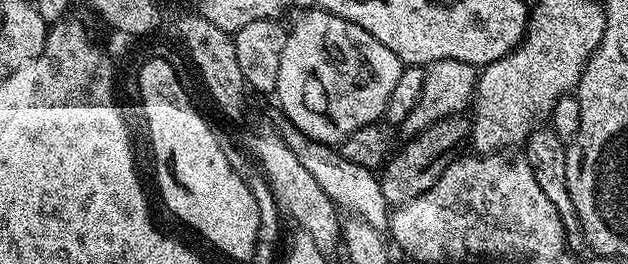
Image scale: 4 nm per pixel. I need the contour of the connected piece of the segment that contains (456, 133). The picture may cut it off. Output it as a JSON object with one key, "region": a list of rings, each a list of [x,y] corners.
{"region":[[[457,114],[448,116],[444,120],[439,120],[437,124],[430,126],[425,132],[419,132],[417,136],[411,137],[407,141],[408,145],[397,156],[395,153],[382,168],[380,185],[386,194],[389,205],[399,206],[405,204],[407,200],[418,198],[418,194],[430,190],[430,186],[434,186],[434,182],[438,182],[438,178],[444,173],[446,166],[450,163],[449,157],[453,155],[451,152],[463,140],[465,143],[469,136],[469,117],[464,114]]]}

